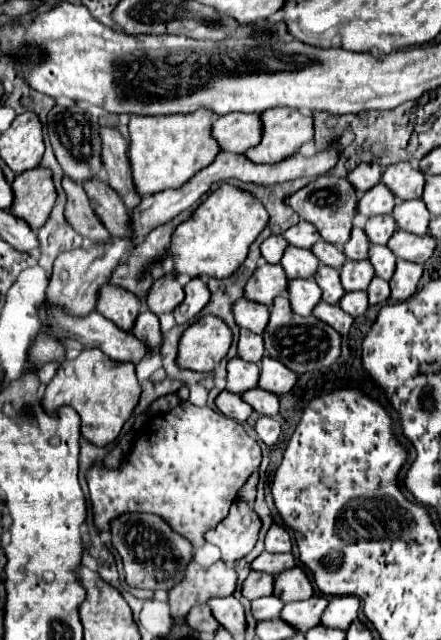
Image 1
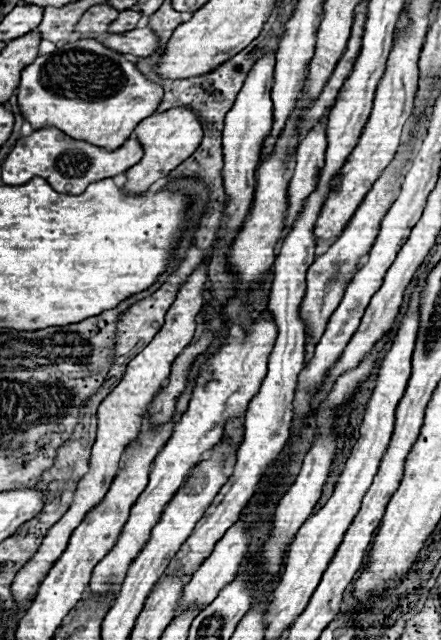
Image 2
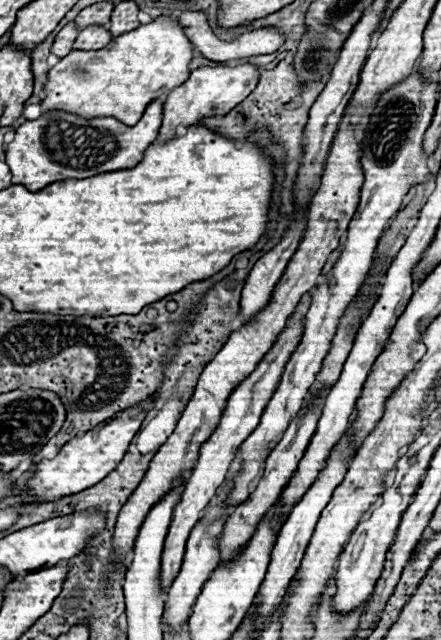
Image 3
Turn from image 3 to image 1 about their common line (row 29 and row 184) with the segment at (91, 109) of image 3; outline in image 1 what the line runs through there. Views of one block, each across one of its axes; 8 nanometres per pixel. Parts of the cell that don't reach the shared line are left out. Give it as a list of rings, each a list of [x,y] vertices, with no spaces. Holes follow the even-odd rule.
[[[200,108],[192,114],[168,116],[130,116],[130,162],[134,184],[140,194],[154,194],[168,188],[180,188],[196,172],[212,164],[220,152],[220,144],[212,136],[216,114],[210,108]]]

